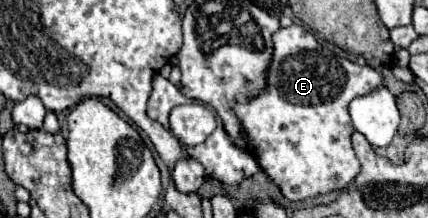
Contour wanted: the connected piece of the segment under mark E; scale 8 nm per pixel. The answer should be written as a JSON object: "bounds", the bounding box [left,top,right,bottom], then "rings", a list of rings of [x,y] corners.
{"bounds":[234,25,384,201],"rings":[[[290,25],[276,31],[274,35],[274,57],[266,93],[252,99],[250,103],[238,103],[234,111],[244,123],[246,135],[252,141],[252,153],[256,155],[262,171],[282,189],[282,195],[286,199],[300,201],[334,189],[344,189],[360,173],[360,163],[350,143],[354,127],[348,105],[352,99],[368,95],[378,87],[384,87],[382,73],[368,65],[360,67],[344,57],[336,57],[334,53],[324,49],[308,29]]]}

